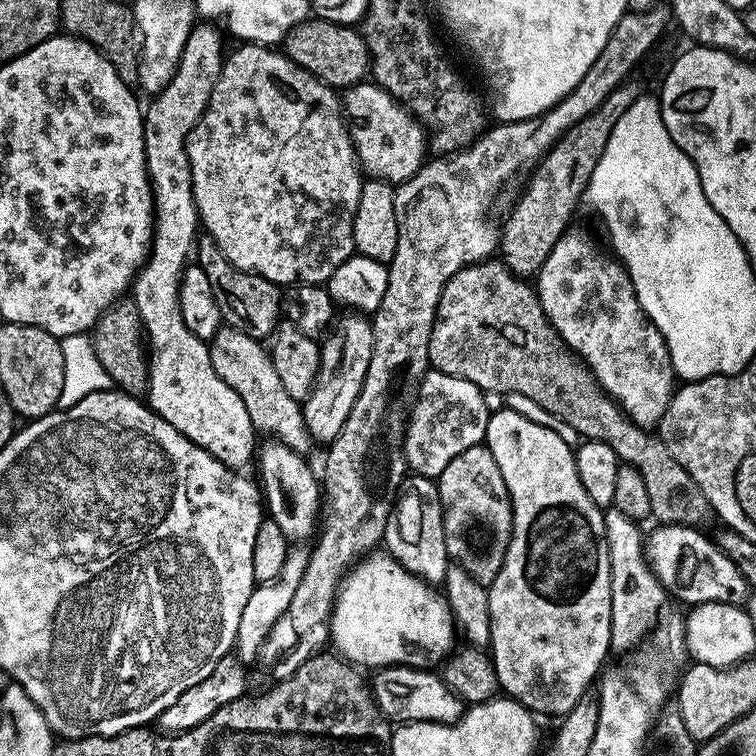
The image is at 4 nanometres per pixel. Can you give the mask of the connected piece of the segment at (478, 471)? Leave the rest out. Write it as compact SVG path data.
M484 444L470 446L470 450L462 450L446 470L438 477L440 506L444 509L444 537L448 559L457 568L461 568L479 584L491 585L492 579L502 570L502 562L506 558L506 550L512 537L512 500L506 490L506 482L498 470L498 462L490 454Z

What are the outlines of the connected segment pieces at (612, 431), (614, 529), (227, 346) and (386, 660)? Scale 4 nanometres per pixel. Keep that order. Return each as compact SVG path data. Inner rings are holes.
M492 258L468 268L460 268L449 280L444 281L428 343L427 363L435 371L478 386L485 394L522 394L530 398L530 402L536 402L562 418L562 422L570 422L570 426L574 426L581 437L606 442L625 465L636 468L642 474L650 494L652 516L658 518L660 524L681 524L683 520L688 520L688 528L703 529L705 525L700 521L700 516L714 516L713 512L704 512L704 508L712 508L712 503L704 496L692 496L692 492L680 492L680 496L676 496L676 488L692 488L692 476L688 469L675 460L659 435L647 428L639 428L628 419L624 409L598 387L594 373L582 374L576 380L564 380L564 384L558 386L564 390L564 396L548 398L536 392L536 380L528 380L524 362L492 360L492 344L474 344L478 338L480 342L492 342L492 336L496 336L488 334L492 326L516 322L518 298L528 296L533 291L533 285L527 279L514 275L503 262ZM482 330L486 330L486 334L482 334Z
M609 507L604 512L604 533L608 539L612 579L612 648L616 650L634 647L648 630L651 631L657 623L656 612L661 610L666 597L666 589L652 573L652 565L644 557L643 547L636 545L642 538L640 528L637 521L616 508Z
M222 326L208 344L210 362L218 378L222 378L240 395L246 408L252 408L252 412L260 412L260 416L276 412L276 424L288 424L288 428L296 428L296 420L288 420L288 412L296 412L301 405L292 400L290 394L286 394L278 373L274 371L269 349L260 344L263 343L255 336L237 328Z
M391 554L376 555L363 557L337 593L330 621L331 647L349 664L361 669L384 670L389 666L427 669L432 666L428 664L445 655L444 647L454 633L448 601L438 600L419 577L407 572Z

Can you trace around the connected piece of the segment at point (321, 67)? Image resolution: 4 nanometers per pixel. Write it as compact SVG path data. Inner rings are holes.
M309 18L289 30L282 41L282 48L294 63L323 80L333 90L347 90L361 83L370 72L368 43L355 27L346 24Z

